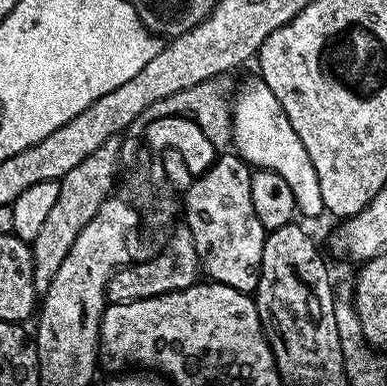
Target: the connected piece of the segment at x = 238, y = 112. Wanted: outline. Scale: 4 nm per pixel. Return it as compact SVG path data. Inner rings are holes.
M262 81L248 83L240 91L240 96L235 96L234 106L231 108L232 116L232 143L235 154L239 155L245 163L256 169L270 169L282 177L286 177L286 185L290 185L294 193L296 210L301 216L308 219L316 219L325 214L322 201L322 189L318 189L318 173L314 173L314 161L310 161L310 153L306 153L306 145L302 145L302 137L294 133L294 125L290 125L290 117L282 109L278 97L270 93L270 89Z

